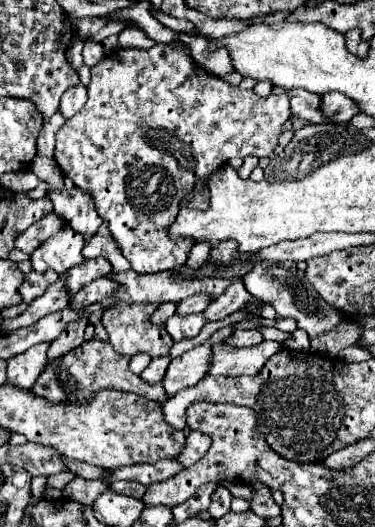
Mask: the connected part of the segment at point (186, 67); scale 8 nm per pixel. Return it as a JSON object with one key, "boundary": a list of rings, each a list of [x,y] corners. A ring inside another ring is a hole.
{"boundary":[[[156,43],[148,51],[118,49],[90,71],[88,101],[56,133],[54,159],[78,189],[92,195],[96,213],[108,221],[110,233],[116,237],[122,255],[130,261],[132,271],[158,273],[180,267],[194,247],[192,239],[168,239],[168,227],[176,221],[182,199],[202,183],[204,189],[192,197],[190,207],[208,209],[206,179],[212,171],[220,169],[232,157],[270,157],[278,145],[280,127],[290,119],[288,95],[282,93],[262,99],[252,89],[242,91],[216,75],[206,75],[182,45]]]}

